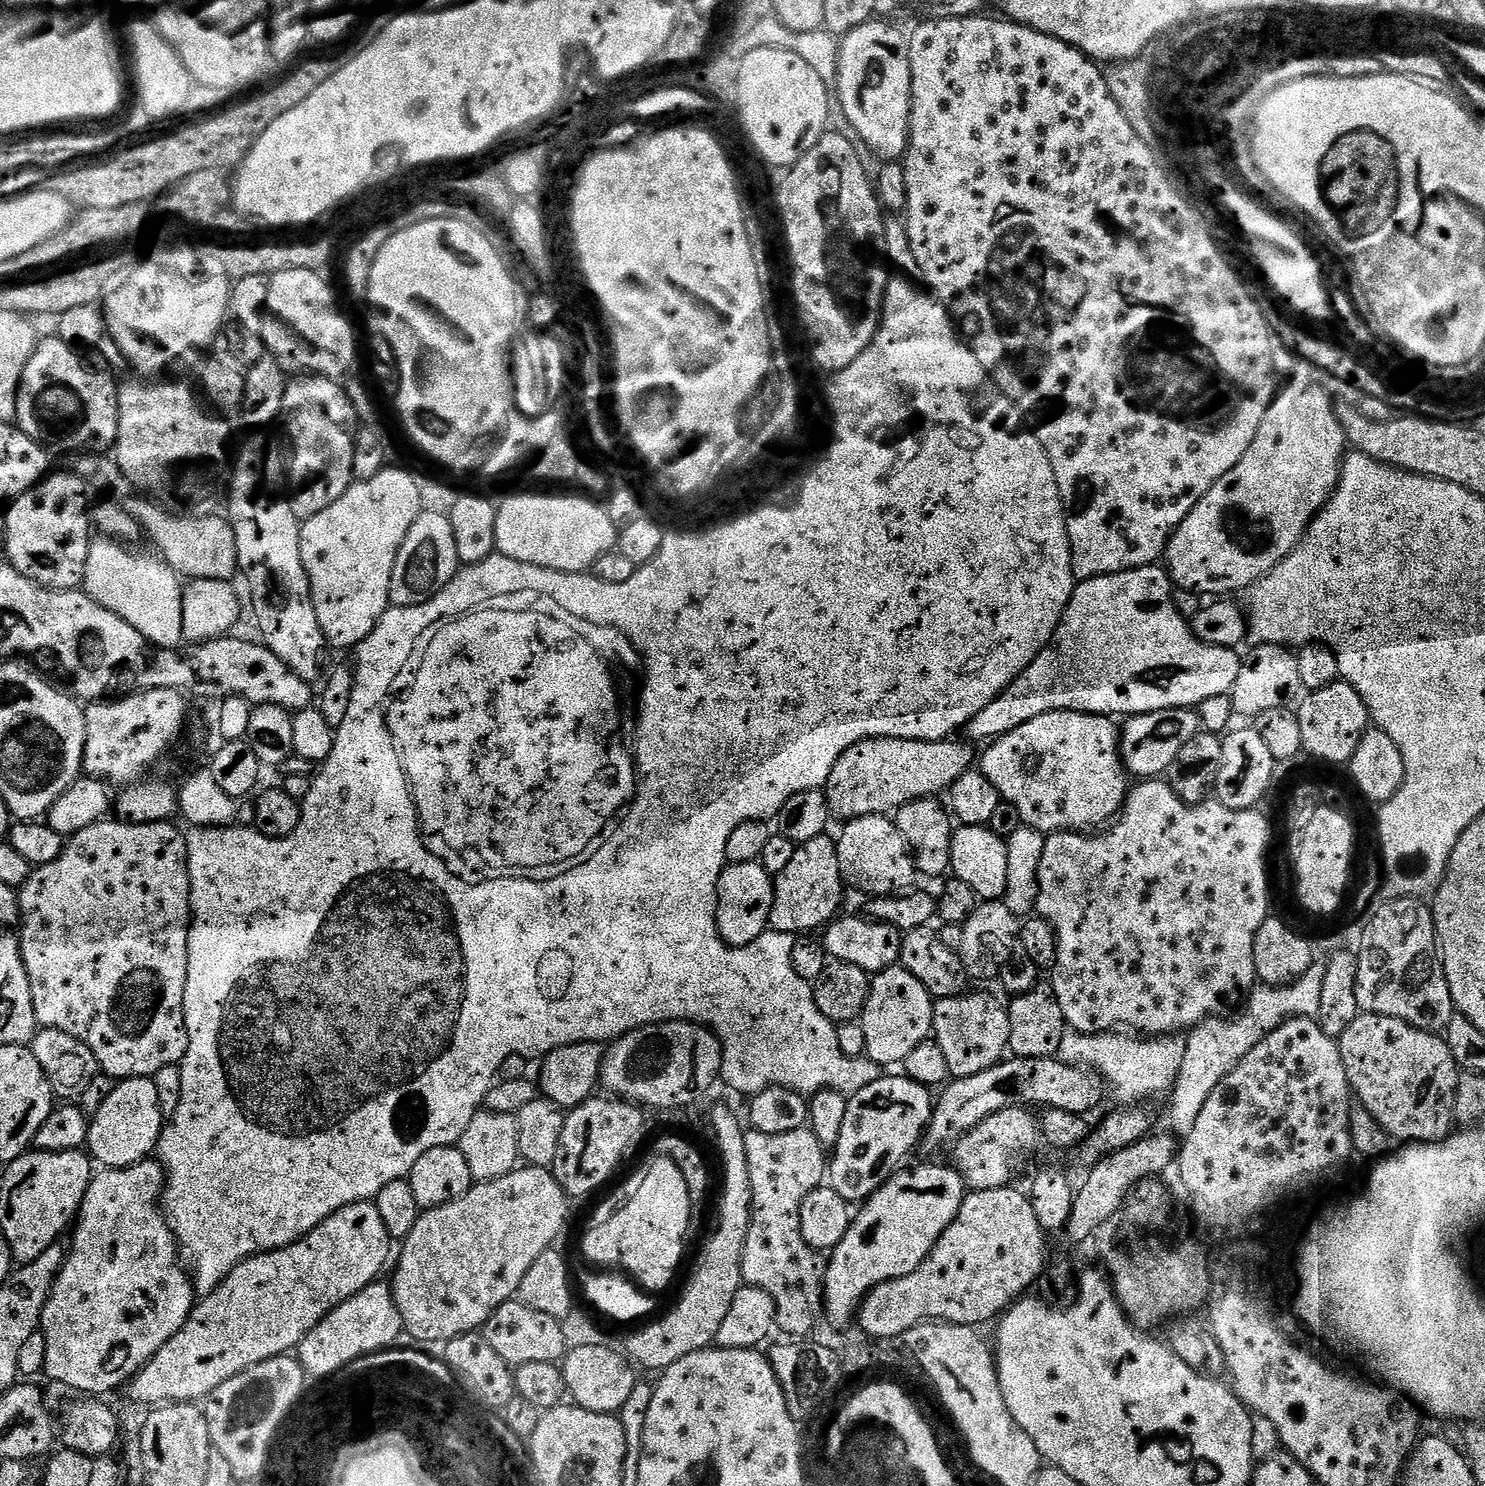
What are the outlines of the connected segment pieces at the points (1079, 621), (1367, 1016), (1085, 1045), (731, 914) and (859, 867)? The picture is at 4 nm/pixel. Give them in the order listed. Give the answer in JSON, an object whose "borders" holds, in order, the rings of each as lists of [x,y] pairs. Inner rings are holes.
{"borders":[[[[1147,564],[1145,568],[1082,580],[1072,592],[1052,641],[1006,691],[986,706],[986,710],[970,718],[967,739],[991,742],[1010,730],[1018,730],[1018,726],[1030,722],[1030,718],[1051,712],[1127,718],[1171,708],[1195,709],[1206,702],[1206,698],[1231,693],[1234,682],[1238,682],[1241,659],[1239,651],[1210,646],[1192,633],[1191,623],[1181,616],[1176,605],[1172,577],[1163,567]]],[[[1366,1012],[1350,1022],[1346,1034],[1338,1037],[1338,1043],[1355,1099],[1388,1131],[1389,1137],[1404,1140],[1400,1142],[1435,1144],[1452,1135],[1452,1124],[1456,1120],[1456,1087],[1462,1073],[1443,1035],[1423,1032],[1398,1018]]],[[[1120,1030],[1100,1032],[1097,1036],[1087,1036],[1084,1032],[1065,1031],[1062,1046],[1058,1053],[1059,1059],[1065,1064],[1083,1066],[1095,1070],[1106,1081],[1109,1089],[1116,1088],[1117,1105],[1136,1106],[1141,1102],[1148,1102],[1151,1096],[1171,1093],[1176,1085],[1178,1074],[1182,1070],[1182,1058],[1186,1054],[1187,1039],[1183,1035],[1157,1036],[1155,1038],[1141,1038],[1136,1034],[1125,1034]]],[[[759,862],[728,864],[718,878],[716,921],[720,937],[733,948],[761,939],[769,931],[776,885],[774,878]]],[[[867,815],[847,821],[837,837],[839,869],[845,883],[866,893],[866,896],[899,895],[911,891],[918,881],[915,857],[898,830],[895,821],[888,816]]]]}

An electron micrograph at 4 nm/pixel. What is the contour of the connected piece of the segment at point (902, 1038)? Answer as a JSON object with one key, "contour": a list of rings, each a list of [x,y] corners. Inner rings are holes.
{"contour":[[[893,966],[872,976],[870,998],[864,1007],[862,1023],[866,1030],[866,1056],[875,1064],[903,1065],[904,1060],[922,1041],[932,1036],[934,997],[902,966]]]}

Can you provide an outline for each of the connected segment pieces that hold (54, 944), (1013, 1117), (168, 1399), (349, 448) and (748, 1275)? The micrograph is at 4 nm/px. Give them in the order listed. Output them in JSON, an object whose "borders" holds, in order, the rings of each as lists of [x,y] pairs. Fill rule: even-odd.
{"borders":[[[[105,818],[99,820],[94,826],[86,826],[78,834],[74,834],[64,845],[64,855],[55,860],[53,864],[39,865],[33,871],[32,879],[19,889],[20,914],[22,923],[18,928],[18,939],[20,941],[21,956],[25,962],[26,974],[29,976],[30,992],[33,994],[34,1014],[36,1023],[40,1028],[53,1028],[54,1030],[66,1030],[66,1034],[74,1034],[78,1042],[90,1046],[94,1058],[100,1063],[100,1072],[105,1076],[115,1078],[117,1081],[133,1080],[136,1076],[147,1076],[154,1078],[158,1070],[162,1070],[171,1064],[179,1064],[184,1055],[188,1053],[188,1031],[186,1030],[186,1018],[184,1017],[184,995],[186,994],[186,978],[188,977],[188,939],[192,929],[192,883],[188,873],[188,842],[183,831],[175,828],[175,823],[165,822],[162,824],[130,824],[119,818]]],[[[1024,1106],[998,1110],[998,1114],[983,1120],[973,1132],[955,1145],[954,1167],[973,1192],[1006,1188],[1015,1181],[1012,1179],[1020,1168],[1020,1159],[1030,1155],[1039,1144],[1042,1144],[1042,1133],[1035,1111]]],[[[365,1202],[338,1210],[309,1236],[303,1236],[290,1246],[260,1252],[242,1261],[210,1295],[193,1307],[182,1330],[178,1330],[178,1334],[158,1350],[156,1357],[132,1377],[126,1393],[134,1403],[152,1404],[148,1406],[203,1402],[222,1386],[222,1382],[230,1382],[230,1378],[250,1370],[250,1366],[258,1366],[258,1362],[275,1356],[289,1355],[299,1349],[306,1334],[338,1305],[345,1304],[351,1296],[381,1279],[380,1271],[392,1252],[392,1245],[394,1240],[388,1235],[377,1205]]],[[[311,374],[297,375],[289,383],[283,415],[288,416],[287,443],[290,445],[290,480],[294,485],[296,515],[305,521],[338,502],[354,483],[356,437],[352,423],[355,425],[358,417],[343,383],[330,376]]],[[[807,1127],[798,1130],[790,1130],[790,1134],[762,1134],[755,1130],[745,1131],[746,1138],[746,1162],[750,1162],[750,1186],[752,1187],[752,1221],[750,1222],[750,1230],[746,1238],[746,1246],[744,1247],[744,1257],[742,1258],[742,1274],[744,1275],[744,1284],[749,1288],[757,1288],[758,1290],[766,1290],[766,1294],[770,1294],[770,1298],[774,1298],[774,1306],[776,1307],[776,1328],[784,1331],[788,1338],[808,1338],[812,1331],[816,1328],[816,1323],[822,1320],[824,1316],[824,1281],[826,1273],[826,1260],[821,1253],[816,1252],[806,1242],[806,1238],[802,1238],[802,1222],[800,1215],[802,1214],[802,1202],[806,1198],[806,1194],[810,1194],[814,1189],[821,1187],[825,1183],[826,1173],[830,1168],[830,1160],[826,1155],[826,1148],[820,1144],[815,1134]]]]}

